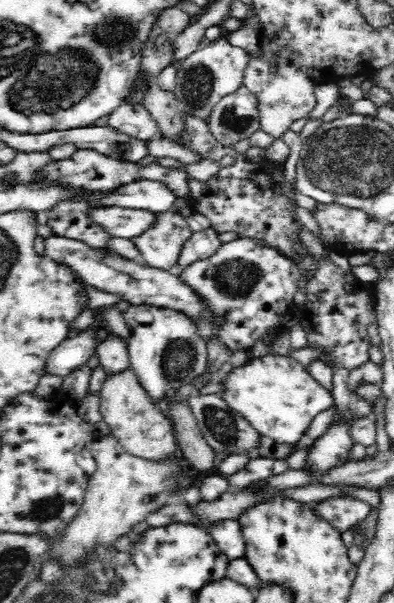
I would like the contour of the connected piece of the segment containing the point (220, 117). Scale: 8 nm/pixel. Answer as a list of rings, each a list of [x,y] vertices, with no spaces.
[[[241,86],[213,107],[208,125],[221,144],[233,147],[241,138],[249,138],[260,129],[259,119],[257,95]]]

